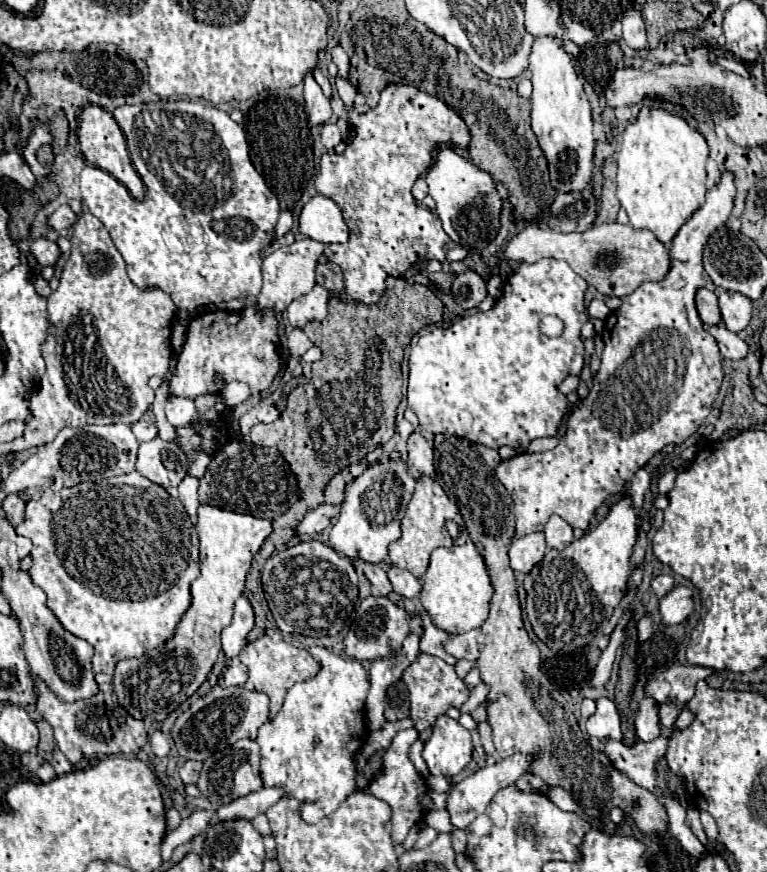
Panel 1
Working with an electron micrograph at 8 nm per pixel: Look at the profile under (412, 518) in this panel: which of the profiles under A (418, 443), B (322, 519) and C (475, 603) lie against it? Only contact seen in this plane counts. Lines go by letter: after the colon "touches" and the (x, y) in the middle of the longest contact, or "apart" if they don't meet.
A: touches (429, 477)
B: apart
C: touches (439, 547)

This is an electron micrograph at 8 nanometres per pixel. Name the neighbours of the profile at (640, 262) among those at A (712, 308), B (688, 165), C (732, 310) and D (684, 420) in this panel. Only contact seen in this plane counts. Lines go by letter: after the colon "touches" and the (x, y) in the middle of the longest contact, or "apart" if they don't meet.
A: apart
B: touches (650, 231)
C: apart
D: touches (653, 280)

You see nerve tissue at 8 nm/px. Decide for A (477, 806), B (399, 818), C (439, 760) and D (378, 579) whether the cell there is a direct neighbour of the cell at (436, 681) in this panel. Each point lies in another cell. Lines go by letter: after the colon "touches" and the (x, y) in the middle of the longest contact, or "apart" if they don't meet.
A: apart
B: touches (415, 728)
C: touches (436, 719)
D: apart

